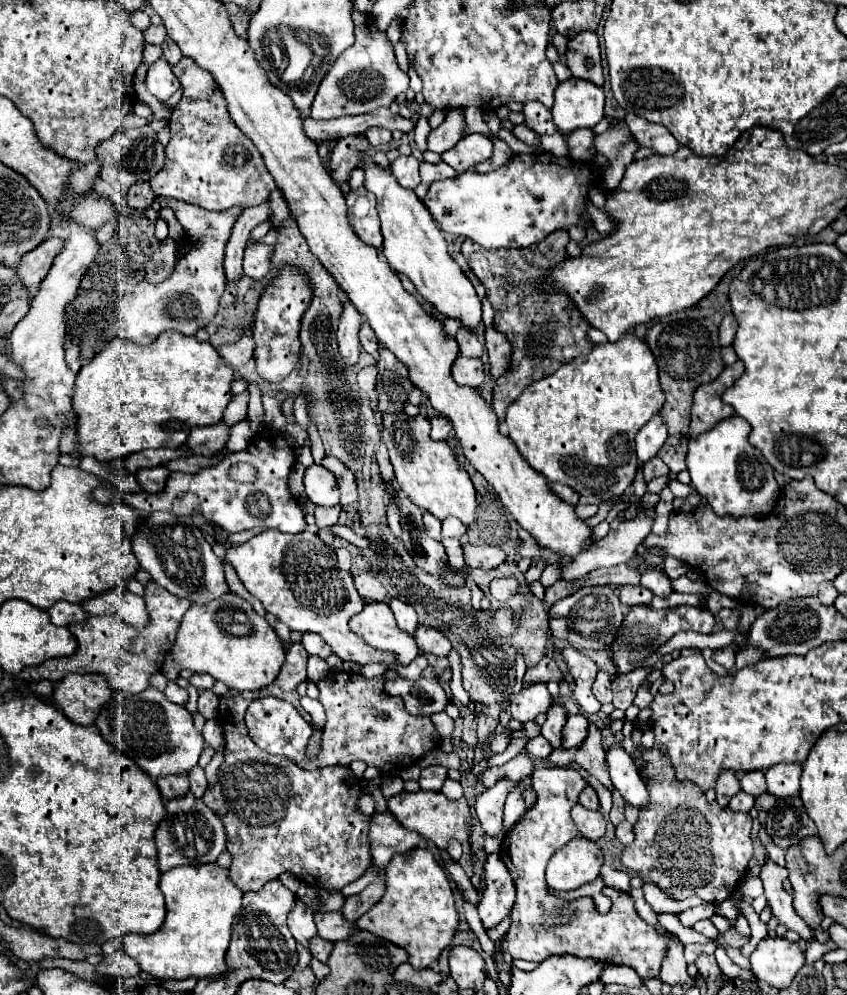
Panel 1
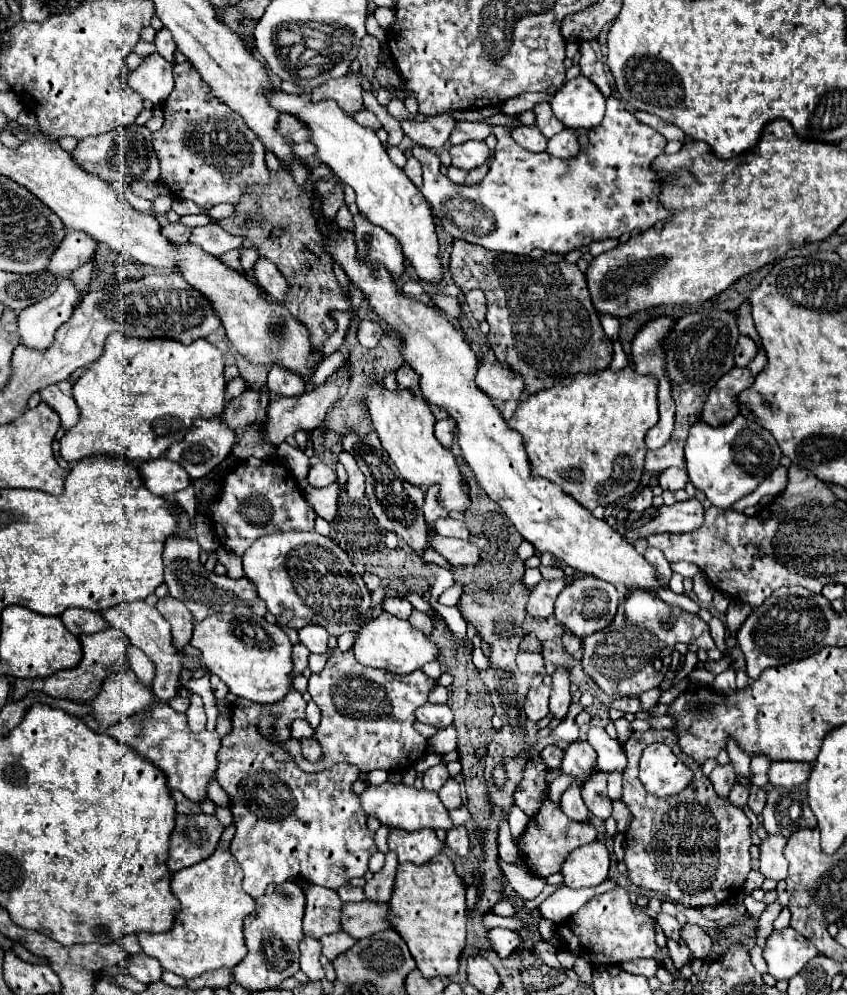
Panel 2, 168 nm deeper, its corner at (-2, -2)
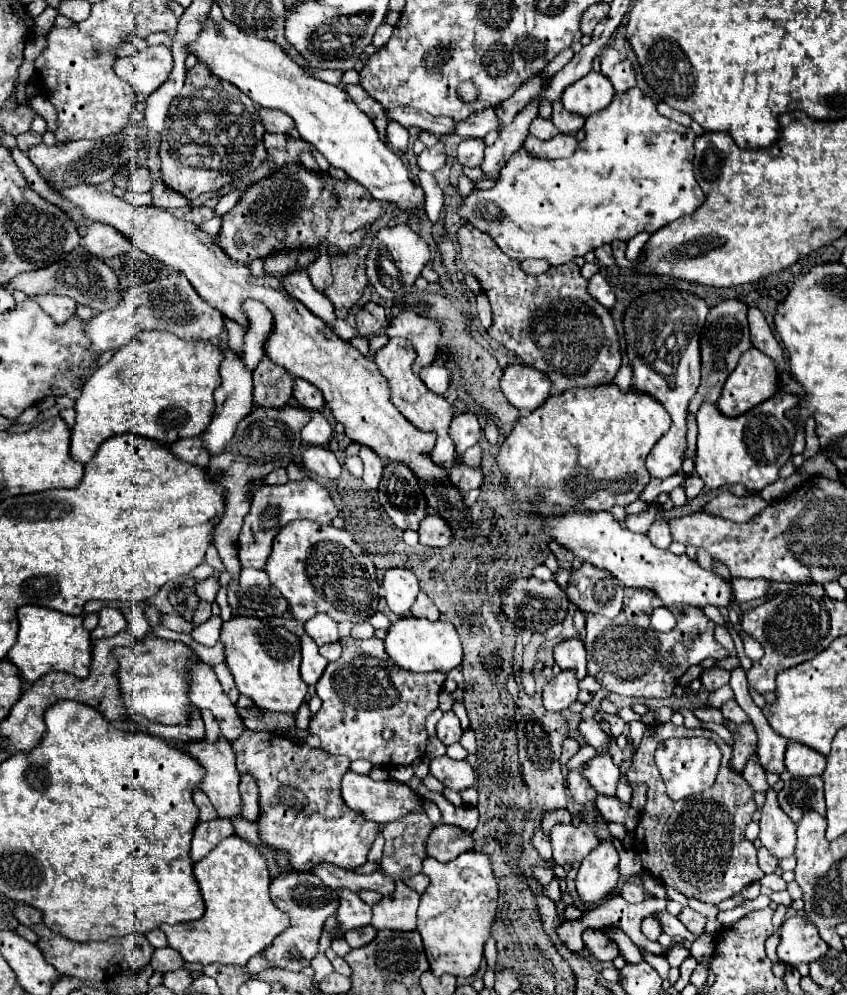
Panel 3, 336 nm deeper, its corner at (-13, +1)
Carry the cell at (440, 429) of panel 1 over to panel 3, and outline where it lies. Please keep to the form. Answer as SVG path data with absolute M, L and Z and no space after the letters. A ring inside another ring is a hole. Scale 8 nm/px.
M460 412L450 422L450 438L456 444L456 452L464 454L466 448L474 446L480 438L480 422L474 414Z

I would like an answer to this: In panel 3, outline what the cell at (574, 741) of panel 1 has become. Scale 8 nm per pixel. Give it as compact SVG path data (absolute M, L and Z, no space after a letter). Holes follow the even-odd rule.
M596 754L586 762L586 768L582 770L582 776L590 782L590 786L598 794L614 794L618 784L618 768L612 762L610 754Z

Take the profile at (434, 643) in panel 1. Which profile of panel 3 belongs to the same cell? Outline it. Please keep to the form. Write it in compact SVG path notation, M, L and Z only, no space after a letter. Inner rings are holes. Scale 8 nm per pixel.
M424 592L418 594L418 600L412 606L412 614L418 618L428 618L428 620L438 620L438 616L440 616L438 608L434 606L434 602Z

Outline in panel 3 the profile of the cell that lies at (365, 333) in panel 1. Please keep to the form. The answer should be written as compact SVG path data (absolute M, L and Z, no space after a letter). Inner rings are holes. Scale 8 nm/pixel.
M368 302L362 310L358 310L356 322L358 322L358 334L370 338L370 336L380 334L386 328L388 316L386 316L386 310L380 304Z

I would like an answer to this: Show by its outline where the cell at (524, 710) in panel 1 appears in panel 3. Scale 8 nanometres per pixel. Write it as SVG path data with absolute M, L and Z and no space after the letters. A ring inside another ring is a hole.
M560 672L552 678L542 692L542 704L548 712L566 710L578 696L578 680L574 672Z

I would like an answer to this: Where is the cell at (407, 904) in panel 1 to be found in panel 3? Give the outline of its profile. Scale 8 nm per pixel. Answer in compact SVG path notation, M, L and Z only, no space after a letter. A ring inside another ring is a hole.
M462 852L458 858L450 862L438 862L434 858L424 858L424 870L430 878L430 886L424 890L420 908L418 908L418 932L424 940L424 950L430 962L430 970L434 976L452 974L452 976L474 976L480 968L480 960L484 954L484 942L490 936L490 924L496 910L498 886L492 874L492 866L486 854L480 852Z

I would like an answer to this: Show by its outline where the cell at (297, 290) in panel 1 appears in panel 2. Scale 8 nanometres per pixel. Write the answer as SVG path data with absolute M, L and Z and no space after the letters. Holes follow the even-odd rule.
M271 367L267 377L267 389L269 393L275 393L281 397L299 397L307 391L305 381L283 367Z

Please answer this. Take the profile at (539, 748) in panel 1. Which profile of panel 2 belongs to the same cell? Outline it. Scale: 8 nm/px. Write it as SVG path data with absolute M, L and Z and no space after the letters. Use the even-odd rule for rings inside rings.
M547 745L541 751L541 757L543 757L543 763L549 769L559 769L561 767L561 761L563 761L563 749L559 749L557 745Z

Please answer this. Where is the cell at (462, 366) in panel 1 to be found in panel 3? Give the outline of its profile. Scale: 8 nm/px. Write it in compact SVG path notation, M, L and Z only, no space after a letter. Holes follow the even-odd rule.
M524 364L506 366L500 378L506 400L522 412L532 412L550 396L550 380L536 368Z

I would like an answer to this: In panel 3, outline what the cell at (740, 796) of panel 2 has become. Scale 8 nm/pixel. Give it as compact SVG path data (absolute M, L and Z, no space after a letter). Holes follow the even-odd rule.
M754 758L746 764L742 776L746 778L746 782L750 784L750 788L752 788L754 792L762 792L762 794L764 794L764 792L770 788L768 782L766 782L766 772L760 768L760 764L758 764Z

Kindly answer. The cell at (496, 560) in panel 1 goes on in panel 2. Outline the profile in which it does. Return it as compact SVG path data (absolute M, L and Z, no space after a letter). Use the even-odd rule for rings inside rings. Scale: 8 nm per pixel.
M429 533L427 537L431 539L431 547L427 549L439 553L451 565L475 565L479 561L479 549L469 541L447 539L447 537L441 537L439 533Z

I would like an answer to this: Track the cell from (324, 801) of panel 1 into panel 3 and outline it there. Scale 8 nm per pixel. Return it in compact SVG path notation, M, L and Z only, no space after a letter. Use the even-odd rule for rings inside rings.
M244 730L240 738L232 742L232 748L236 752L238 772L250 774L260 790L260 816L258 816L260 840L270 848L286 852L292 868L312 870L314 866L328 862L344 870L354 870L368 862L368 852L380 826L370 820L364 820L354 810L346 808L346 802L342 800L340 782L350 766L350 760L346 756L326 756L326 752L310 748L306 742L280 740L254 730Z

